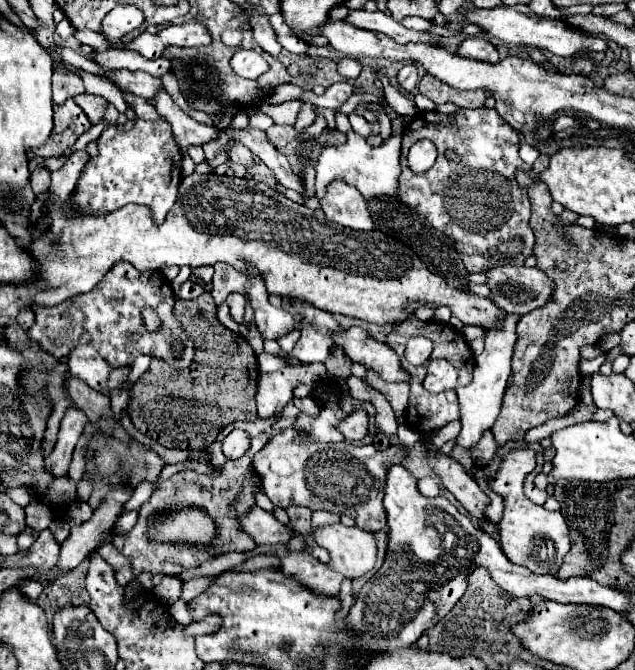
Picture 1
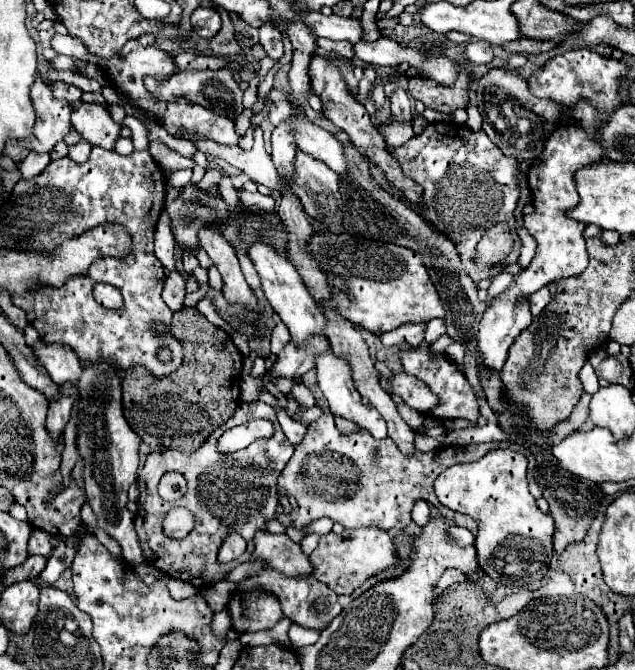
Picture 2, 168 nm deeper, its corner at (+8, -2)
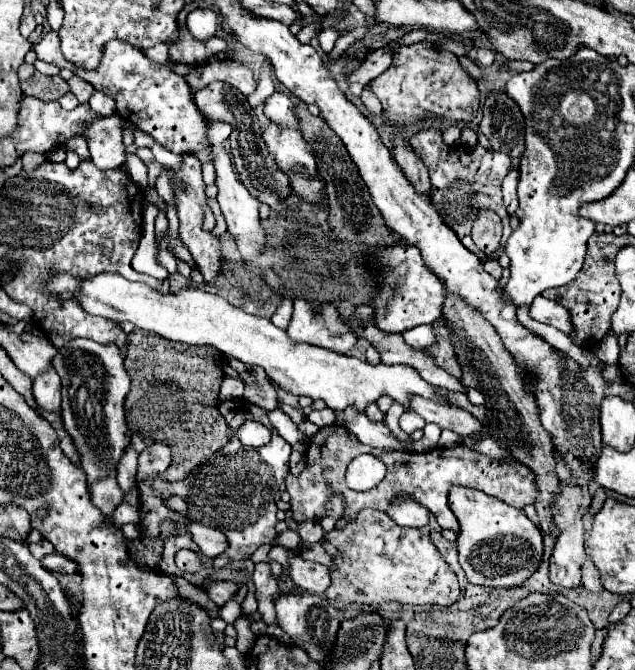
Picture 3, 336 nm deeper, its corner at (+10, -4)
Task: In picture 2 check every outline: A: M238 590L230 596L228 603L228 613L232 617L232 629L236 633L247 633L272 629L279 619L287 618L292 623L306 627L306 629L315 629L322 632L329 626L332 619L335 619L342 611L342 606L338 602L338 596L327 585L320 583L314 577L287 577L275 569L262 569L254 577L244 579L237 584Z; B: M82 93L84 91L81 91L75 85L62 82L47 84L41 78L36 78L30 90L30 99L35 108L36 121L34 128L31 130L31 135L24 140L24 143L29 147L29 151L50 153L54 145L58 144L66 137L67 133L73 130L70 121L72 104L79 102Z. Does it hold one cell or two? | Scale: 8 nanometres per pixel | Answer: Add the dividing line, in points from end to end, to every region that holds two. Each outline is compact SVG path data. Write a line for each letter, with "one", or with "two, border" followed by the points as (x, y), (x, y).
A: two, border (238, 590), (260, 589), (269, 592), (278, 601), (279, 610), (284, 617)
B: two, border (50, 84), (50, 88), (57, 98), (67, 100), (71, 104)

